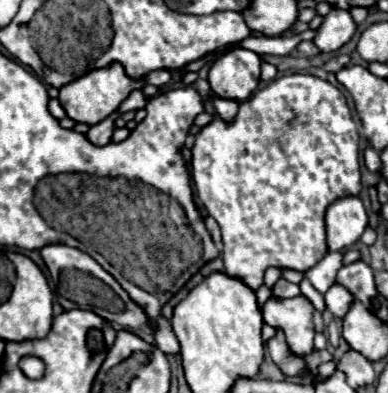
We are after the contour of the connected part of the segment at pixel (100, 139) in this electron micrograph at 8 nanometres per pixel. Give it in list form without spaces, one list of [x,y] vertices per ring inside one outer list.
[[[111,115],[111,117],[107,117],[105,121],[101,121],[101,123],[97,123],[97,125],[91,125],[89,131],[85,133],[87,139],[89,139],[93,145],[107,145],[107,143],[111,141],[113,131],[115,131],[113,121],[115,121],[115,117]]]

